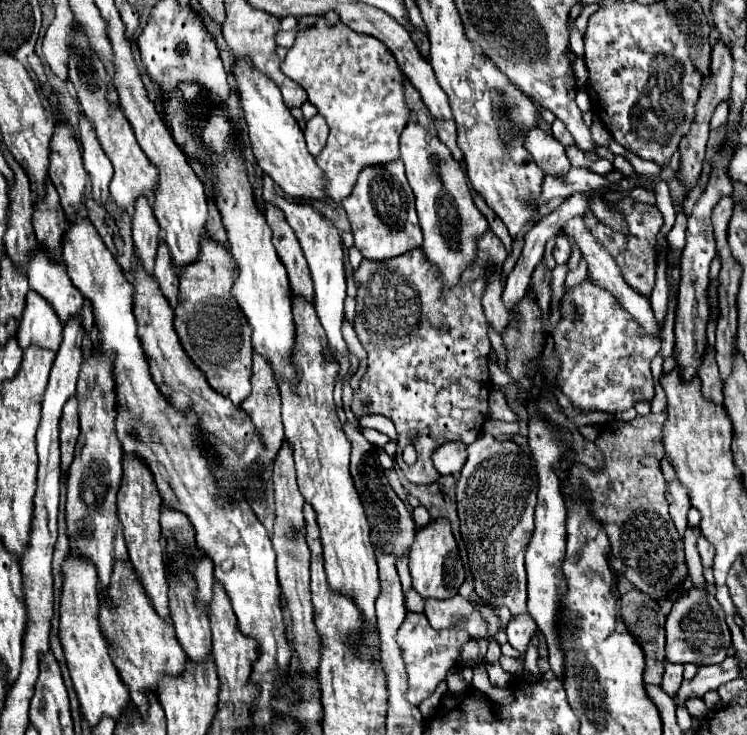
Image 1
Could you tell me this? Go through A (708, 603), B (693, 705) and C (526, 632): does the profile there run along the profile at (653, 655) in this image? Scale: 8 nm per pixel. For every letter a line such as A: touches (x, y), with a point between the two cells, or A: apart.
A: touches (664, 640)
B: apart
C: apart

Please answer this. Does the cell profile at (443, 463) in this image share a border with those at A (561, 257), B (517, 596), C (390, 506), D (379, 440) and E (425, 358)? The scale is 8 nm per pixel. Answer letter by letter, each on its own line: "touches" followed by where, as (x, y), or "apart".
A: apart
B: touches (465, 461)
C: apart
D: apart
E: touches (439, 446)

